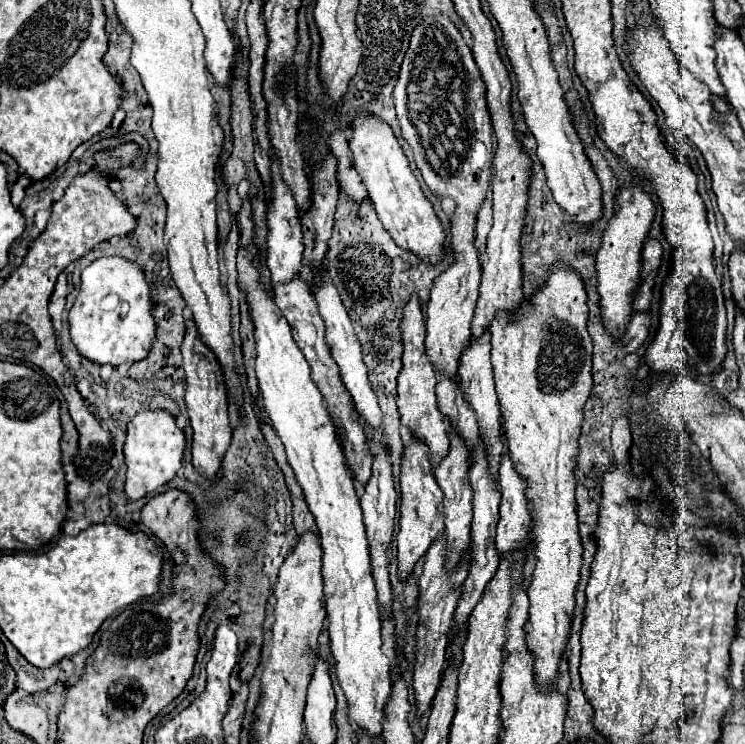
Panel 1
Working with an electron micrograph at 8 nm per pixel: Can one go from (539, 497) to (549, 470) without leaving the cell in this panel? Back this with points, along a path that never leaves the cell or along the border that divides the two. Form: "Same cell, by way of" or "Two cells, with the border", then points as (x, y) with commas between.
Same cell, by way of (546, 496)

